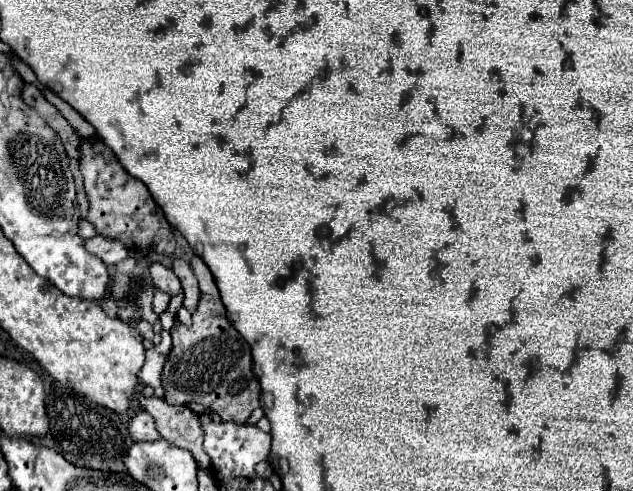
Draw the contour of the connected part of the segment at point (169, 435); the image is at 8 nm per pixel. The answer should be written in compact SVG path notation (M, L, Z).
M146 389L142 393L140 405L156 419L156 429L166 441L188 449L194 459L204 469L208 469L208 473L212 473L212 461L202 447L204 431L198 413L190 411L188 407L168 405L164 399L158 399L152 389Z

